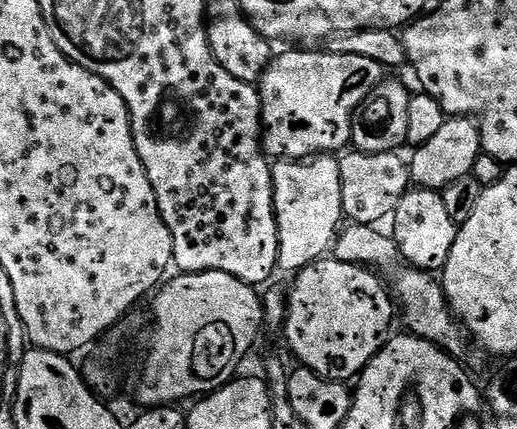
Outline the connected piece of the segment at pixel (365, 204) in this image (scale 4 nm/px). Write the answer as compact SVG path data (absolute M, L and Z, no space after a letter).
M349 151L340 158L339 187L343 187L342 214L352 224L376 226L377 221L392 218L399 199L411 188L408 160L400 152L358 153Z

